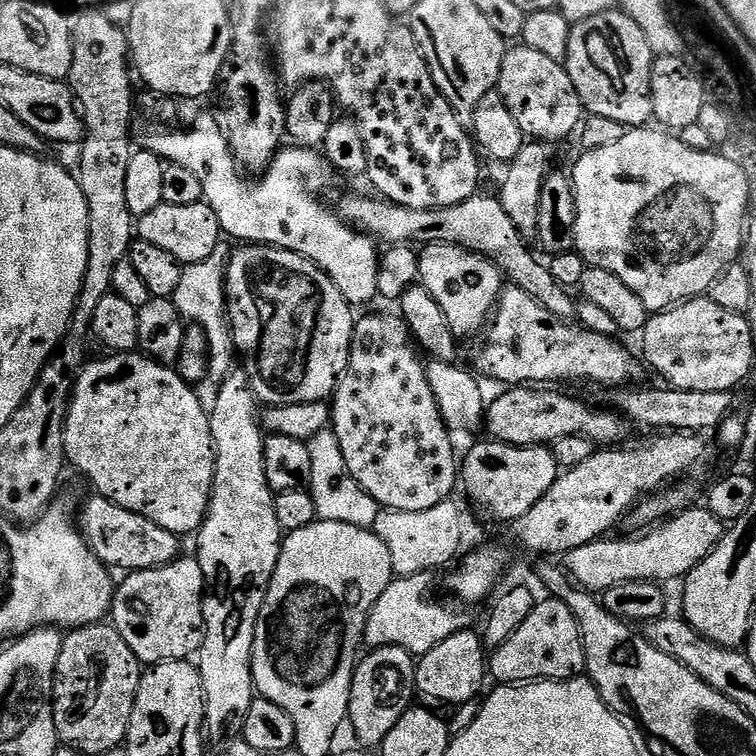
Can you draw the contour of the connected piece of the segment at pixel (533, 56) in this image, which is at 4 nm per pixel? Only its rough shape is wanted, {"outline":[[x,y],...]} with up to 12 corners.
{"outline":[[505,51],[498,91],[524,135],[564,140],[584,104],[567,67]]}

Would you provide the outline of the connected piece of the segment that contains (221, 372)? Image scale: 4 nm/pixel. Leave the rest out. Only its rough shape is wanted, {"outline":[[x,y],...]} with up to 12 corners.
{"outline":[[226,252],[184,265],[170,297],[208,339],[207,379],[238,364],[225,292]]}

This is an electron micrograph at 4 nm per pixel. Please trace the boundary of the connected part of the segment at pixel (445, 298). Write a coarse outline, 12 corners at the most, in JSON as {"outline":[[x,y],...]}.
{"outline":[[457,244],[420,252],[419,283],[458,338],[483,329],[502,273]]}

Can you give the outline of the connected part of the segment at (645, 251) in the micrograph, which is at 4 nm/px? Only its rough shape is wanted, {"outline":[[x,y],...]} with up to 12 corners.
{"outline":[[641,126],[571,169],[576,247],[648,308],[741,259],[743,163]]}

